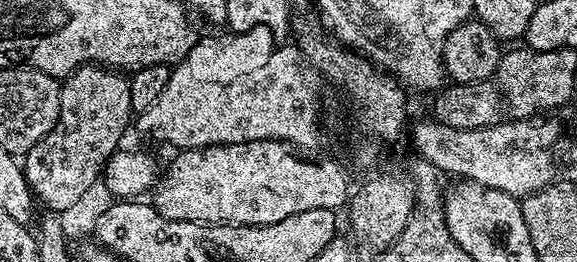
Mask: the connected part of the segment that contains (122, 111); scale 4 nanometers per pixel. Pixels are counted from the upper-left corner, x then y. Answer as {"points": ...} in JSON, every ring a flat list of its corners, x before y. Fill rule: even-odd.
{"points":[[84,64,82,68,77,68,72,74,64,77,59,98,58,121,23,157,23,171,29,189,40,203,42,200,49,207,50,213,66,214,65,212,71,211,92,190,96,180,98,183,105,161,122,147,121,139,125,136,125,127,128,124,130,127,132,112,128,75,99,64]]}

